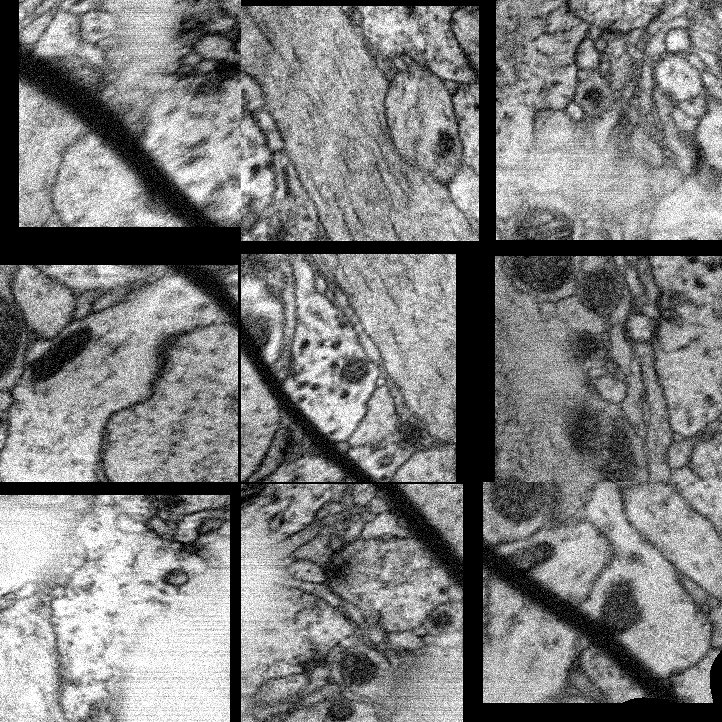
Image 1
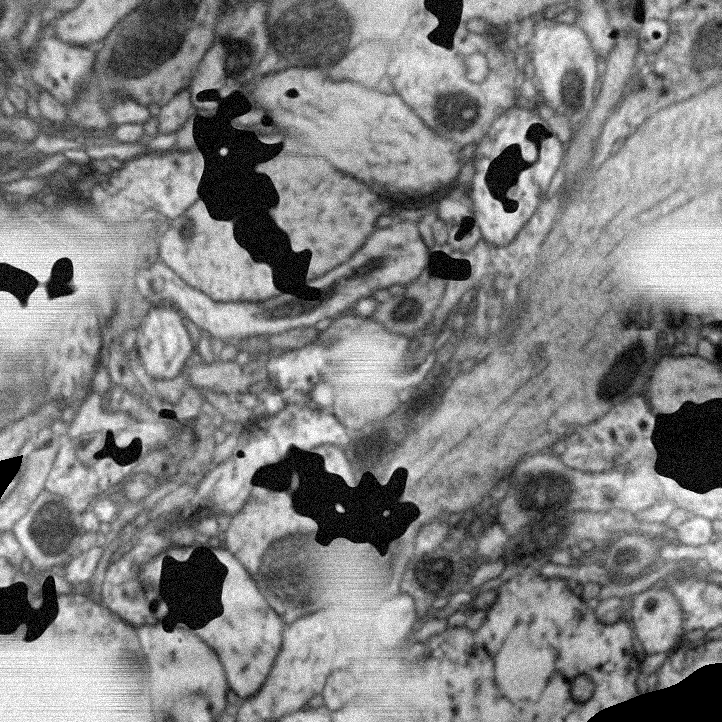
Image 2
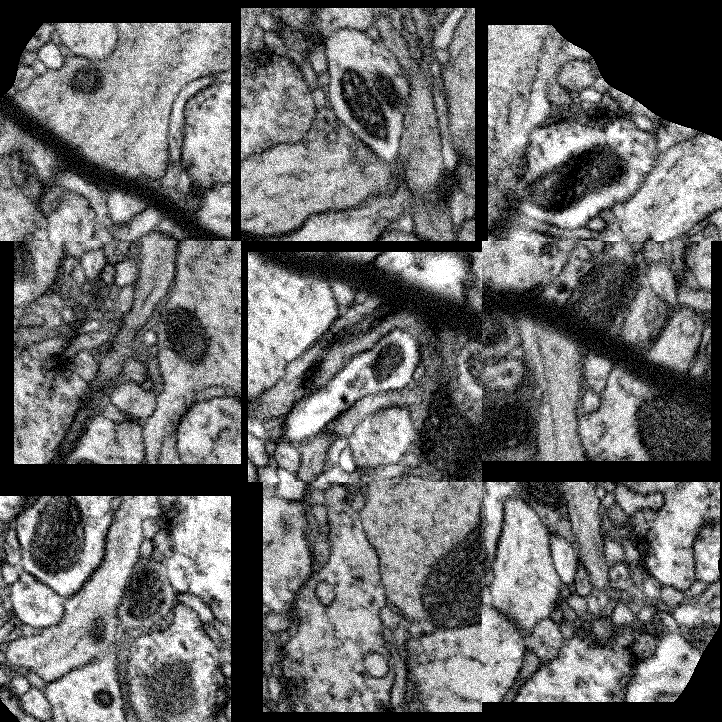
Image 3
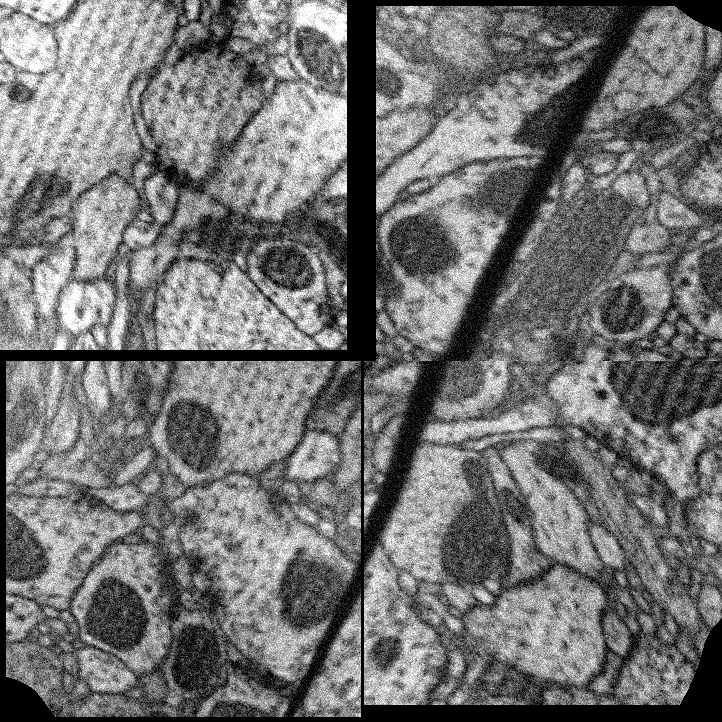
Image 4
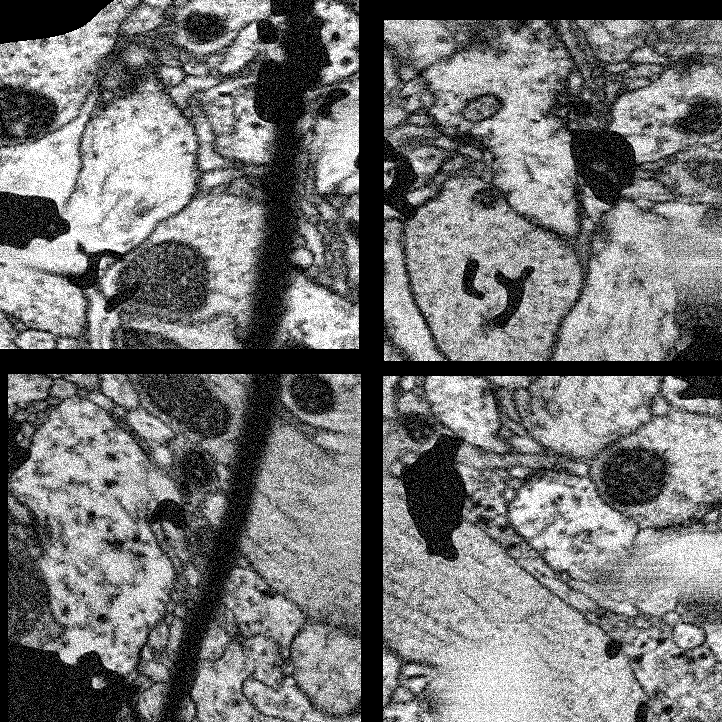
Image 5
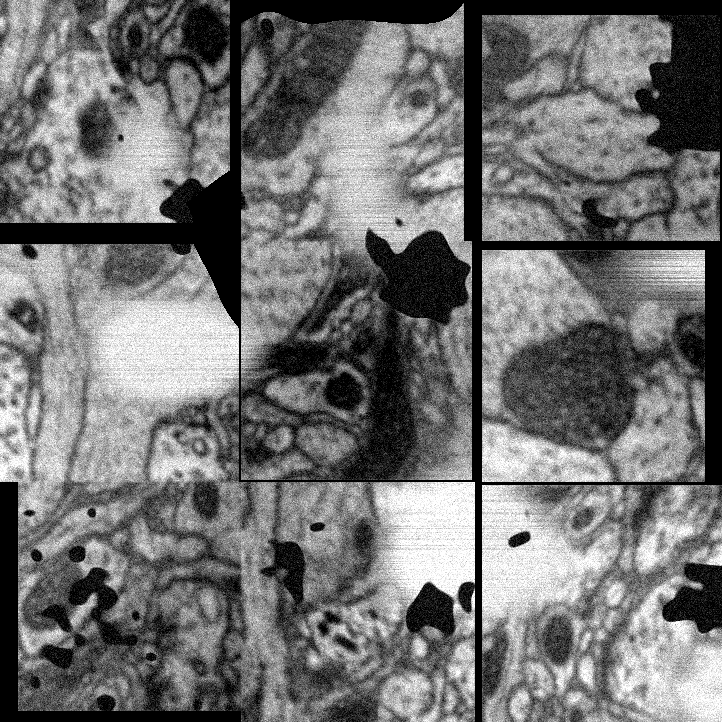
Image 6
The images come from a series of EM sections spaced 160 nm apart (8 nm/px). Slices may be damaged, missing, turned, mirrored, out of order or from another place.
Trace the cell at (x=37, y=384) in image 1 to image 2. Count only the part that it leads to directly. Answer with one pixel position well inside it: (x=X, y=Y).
(x=373, y=135)

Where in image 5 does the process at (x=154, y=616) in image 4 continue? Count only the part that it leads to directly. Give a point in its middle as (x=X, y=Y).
(x=409, y=29)

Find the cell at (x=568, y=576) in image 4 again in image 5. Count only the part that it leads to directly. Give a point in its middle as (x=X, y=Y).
(x=137, y=172)

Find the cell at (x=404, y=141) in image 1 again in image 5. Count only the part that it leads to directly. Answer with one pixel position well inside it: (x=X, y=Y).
(x=337, y=668)

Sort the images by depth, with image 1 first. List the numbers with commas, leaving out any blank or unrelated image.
1, 5, 2, 6, 3, 4

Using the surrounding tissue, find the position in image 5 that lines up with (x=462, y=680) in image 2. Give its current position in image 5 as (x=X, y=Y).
(x=92, y=486)

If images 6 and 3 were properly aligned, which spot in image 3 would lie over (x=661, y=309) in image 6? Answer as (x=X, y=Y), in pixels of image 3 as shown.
(x=497, y=453)

